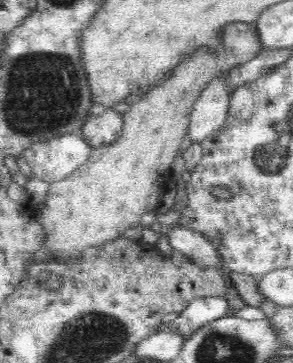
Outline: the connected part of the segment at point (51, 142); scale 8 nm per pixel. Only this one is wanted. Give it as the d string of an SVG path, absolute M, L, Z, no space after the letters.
M81 134L63 135L33 143L23 151L23 157L33 170L33 175L51 184L72 175L88 161L92 151L93 147Z

